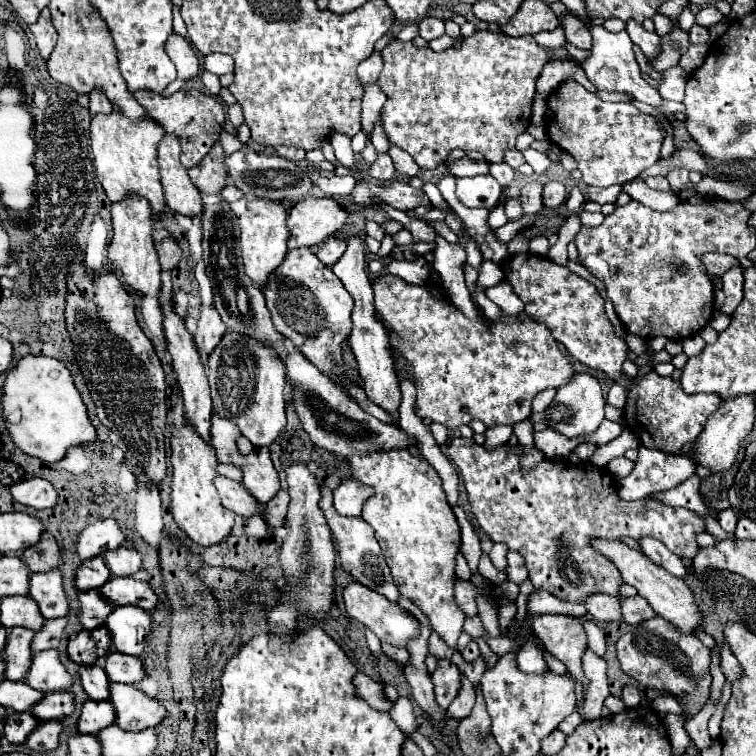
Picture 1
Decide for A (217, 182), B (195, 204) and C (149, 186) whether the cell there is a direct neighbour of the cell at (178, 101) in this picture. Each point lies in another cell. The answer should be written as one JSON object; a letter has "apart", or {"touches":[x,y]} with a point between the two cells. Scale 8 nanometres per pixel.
{"A":{"touches":[203,156]},"B":{"touches":[180,148]},"C":{"touches":[158,124]}}

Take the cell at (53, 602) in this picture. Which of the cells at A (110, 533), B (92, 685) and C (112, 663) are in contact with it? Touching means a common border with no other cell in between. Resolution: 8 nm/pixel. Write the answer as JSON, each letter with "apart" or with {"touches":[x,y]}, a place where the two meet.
{"A":"apart","B":"apart","C":"apart"}

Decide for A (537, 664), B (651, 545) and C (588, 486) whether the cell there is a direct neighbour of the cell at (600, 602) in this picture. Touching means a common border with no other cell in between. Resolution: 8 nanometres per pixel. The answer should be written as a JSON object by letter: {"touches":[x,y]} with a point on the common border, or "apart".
{"A":"apart","B":"apart","C":{"touches":[601,593]}}

